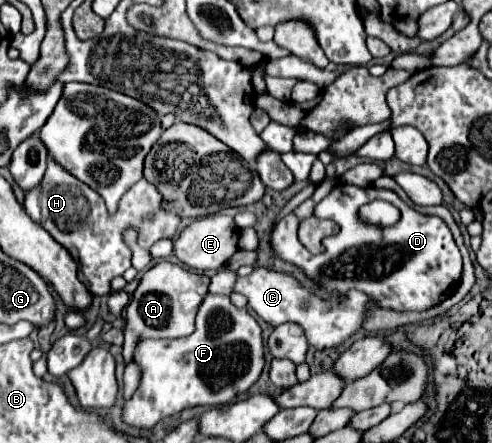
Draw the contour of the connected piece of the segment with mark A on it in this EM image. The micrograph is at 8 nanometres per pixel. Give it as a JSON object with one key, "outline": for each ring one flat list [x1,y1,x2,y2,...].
{"outline":[[159,262,149,268,141,280,137,290,133,292,133,300,127,306,127,324,123,328,125,342,123,342,123,358,125,364,133,360,133,350,139,338,181,338,189,336,195,330,195,314,203,298,207,296,209,278,205,274,197,274,185,270,171,262]]}

